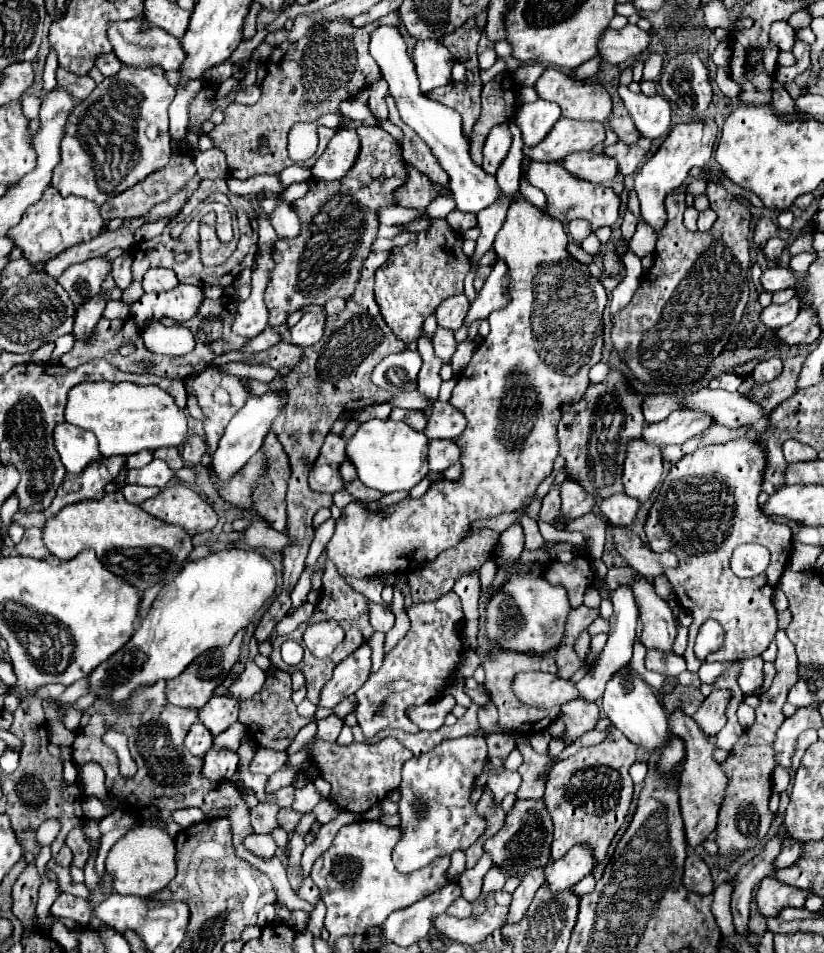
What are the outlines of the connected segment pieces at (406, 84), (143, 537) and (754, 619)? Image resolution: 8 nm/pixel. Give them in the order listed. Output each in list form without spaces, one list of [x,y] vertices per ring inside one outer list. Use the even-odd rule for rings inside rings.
[[[384,25],[372,33],[370,54],[377,62],[383,78],[388,83],[388,91],[396,101],[396,107],[398,107],[402,121],[408,127],[412,127],[412,131],[430,147],[430,151],[438,159],[440,167],[444,167],[444,171],[450,179],[450,189],[452,189],[452,195],[454,195],[458,209],[466,211],[466,213],[478,213],[496,201],[496,197],[498,197],[496,179],[492,175],[486,175],[482,171],[482,167],[474,165],[474,161],[470,159],[468,139],[462,131],[462,117],[454,109],[426,97],[420,91],[415,66],[406,47],[404,37],[402,37],[400,29],[396,29],[396,27]]]
[[[122,491],[106,493],[98,501],[80,501],[64,507],[58,515],[50,517],[44,525],[44,543],[52,555],[68,561],[84,549],[94,549],[102,565],[114,575],[122,577],[136,591],[146,591],[152,585],[168,583],[174,579],[192,553],[192,537],[178,525],[162,523],[146,515],[138,505],[126,503]]]
[[[738,437],[730,443],[700,447],[698,451],[682,457],[666,475],[662,489],[650,509],[648,521],[646,521],[646,535],[650,541],[652,551],[674,551],[678,555],[678,567],[672,571],[664,571],[668,577],[674,595],[678,603],[690,611],[692,625],[690,625],[690,637],[688,637],[688,649],[684,653],[684,659],[688,663],[688,671],[698,671],[700,659],[694,655],[694,639],[698,635],[700,625],[706,619],[716,619],[724,629],[724,643],[718,651],[710,653],[706,661],[736,661],[736,659],[750,659],[756,655],[762,655],[762,651],[768,647],[770,639],[778,631],[778,615],[772,605],[772,593],[786,569],[786,561],[792,549],[792,529],[784,523],[768,523],[768,519],[762,515],[762,511],[756,509],[756,497],[762,493],[762,475],[766,469],[766,449],[756,439]],[[742,543],[760,543],[770,551],[770,565],[760,577],[752,579],[740,579],[730,569],[730,557],[732,551]]]

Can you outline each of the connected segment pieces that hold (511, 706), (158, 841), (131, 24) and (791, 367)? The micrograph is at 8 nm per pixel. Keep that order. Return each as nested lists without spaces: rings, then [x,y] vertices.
[[[492,649],[484,655],[480,655],[480,665],[484,667],[486,671],[486,681],[484,681],[484,687],[486,691],[490,693],[498,713],[500,713],[500,719],[498,723],[506,729],[512,729],[512,731],[520,731],[520,733],[534,733],[534,731],[542,731],[546,729],[552,719],[550,719],[550,713],[548,711],[542,711],[542,709],[534,709],[534,707],[526,707],[520,703],[520,699],[514,695],[512,691],[512,681],[514,681],[514,675],[518,675],[518,671],[538,671],[538,669],[546,669],[546,663],[550,663],[550,671],[556,671],[556,661],[546,655],[530,655],[530,653],[514,653],[510,649]]]
[[[138,827],[128,831],[116,845],[110,849],[106,857],[106,869],[114,871],[114,891],[120,895],[138,895],[150,897],[162,891],[176,875],[174,863],[174,839],[166,835],[166,831],[156,827]]]
[[[138,19],[112,23],[110,29],[108,29],[108,39],[114,47],[114,55],[124,65],[132,65],[132,67],[160,65],[160,67],[164,67],[164,71],[176,71],[176,69],[180,69],[182,59],[186,59],[186,51],[182,51],[182,45],[180,45],[178,39],[174,39],[172,35],[166,35],[166,31],[162,31],[158,27],[150,27],[148,31],[140,33]]]
[[[806,353],[796,355],[796,357],[786,357],[784,371],[780,373],[780,377],[776,377],[768,385],[754,387],[752,399],[756,403],[760,403],[766,411],[772,411],[778,403],[782,403],[786,397],[790,397],[796,391],[796,377],[798,377],[804,361],[806,361]]]

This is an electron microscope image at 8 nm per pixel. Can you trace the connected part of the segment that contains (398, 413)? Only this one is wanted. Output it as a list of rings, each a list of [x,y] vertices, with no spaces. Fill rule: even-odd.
[[[392,409],[390,419],[392,419],[392,421],[404,421],[404,423],[408,423],[412,429],[416,429],[416,431],[424,431],[426,421],[428,421],[422,411],[402,411],[402,409]]]

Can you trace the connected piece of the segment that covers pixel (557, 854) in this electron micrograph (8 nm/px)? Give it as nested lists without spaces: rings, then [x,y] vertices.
[[[610,727],[606,739],[592,747],[582,747],[568,759],[558,761],[546,781],[544,803],[554,823],[552,859],[560,859],[572,845],[586,841],[596,851],[596,865],[604,859],[606,849],[622,827],[630,809],[634,783],[628,775],[630,765],[636,761],[638,747],[632,745],[618,729]]]

